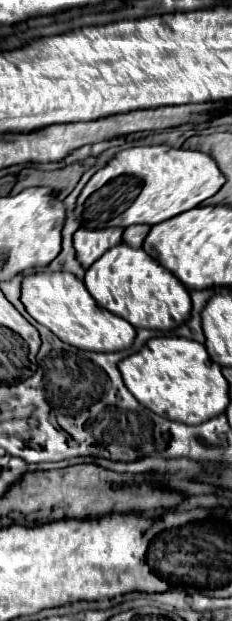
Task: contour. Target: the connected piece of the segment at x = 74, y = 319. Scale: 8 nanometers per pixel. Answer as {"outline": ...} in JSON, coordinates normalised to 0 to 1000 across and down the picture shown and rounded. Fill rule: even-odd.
{"outline":[[[168,438],[116,444],[91,457],[91,486],[168,522],[211,528],[280,554],[341,564],[513,567],[565,560],[582,548],[582,528],[547,515],[427,496],[358,451],[297,438]]]}

